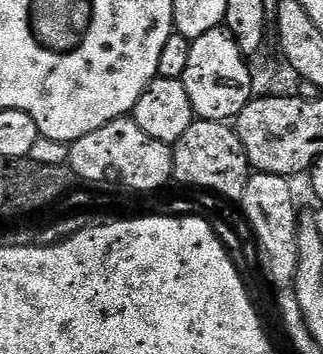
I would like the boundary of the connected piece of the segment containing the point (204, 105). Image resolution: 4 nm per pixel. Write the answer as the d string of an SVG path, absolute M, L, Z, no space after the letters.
M227 27L215 28L210 34L202 34L202 38L192 41L183 81L186 94L190 94L190 106L199 119L235 121L236 115L254 99L253 69L248 64L238 42L234 42L234 34L230 34Z

